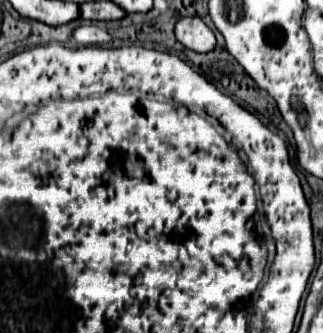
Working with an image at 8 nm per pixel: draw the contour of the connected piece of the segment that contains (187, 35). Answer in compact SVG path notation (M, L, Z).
M198 16L178 20L174 34L176 34L178 42L182 42L186 48L190 48L194 52L210 52L216 44L214 32Z

